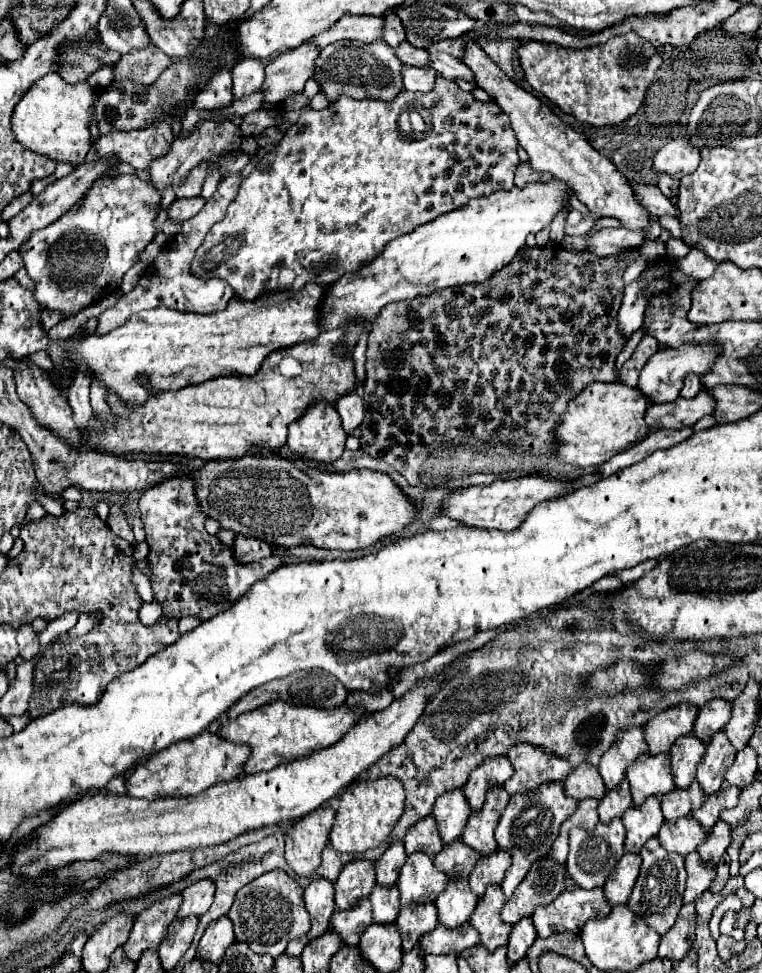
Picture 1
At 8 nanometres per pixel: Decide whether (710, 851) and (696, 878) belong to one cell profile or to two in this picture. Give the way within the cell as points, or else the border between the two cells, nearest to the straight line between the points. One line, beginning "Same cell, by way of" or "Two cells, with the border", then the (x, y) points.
Two cells, with the border (698, 852), (701, 855), (701, 858), (703, 859), (703, 862), (705, 862), (705, 864), (710, 864), (710, 867), (716, 869)

